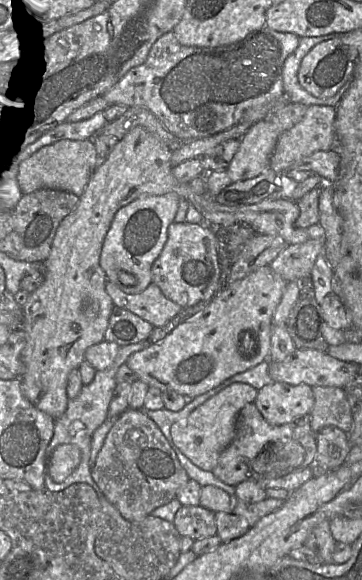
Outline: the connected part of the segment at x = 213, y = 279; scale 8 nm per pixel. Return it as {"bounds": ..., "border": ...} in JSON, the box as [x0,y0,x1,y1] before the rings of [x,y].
{"bounds":[151,221,221,308],"border":[[[173,221],[168,226],[165,245],[151,266],[152,283],[156,284],[162,293],[182,308],[192,306],[200,301],[210,301],[221,289],[221,267],[218,257],[218,242],[209,224],[193,224],[187,221],[177,223]]]}

